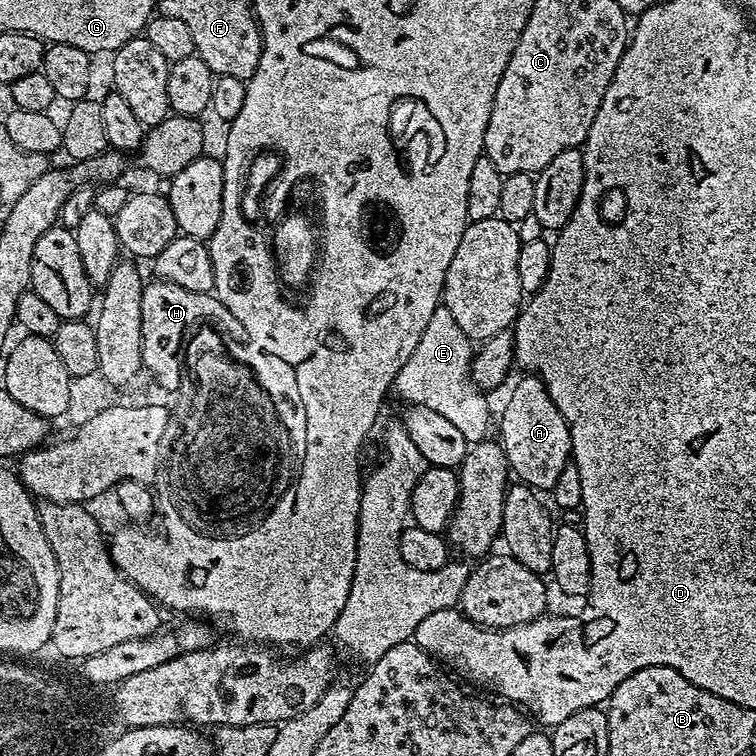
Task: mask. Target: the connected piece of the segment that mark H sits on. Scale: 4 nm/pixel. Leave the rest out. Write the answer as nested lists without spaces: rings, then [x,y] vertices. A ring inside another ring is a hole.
[[[152,278],[147,281],[144,285],[144,289],[142,290],[142,358],[140,359],[140,363],[142,365],[143,371],[145,373],[149,372],[150,375],[156,379],[156,384],[160,388],[165,388],[166,391],[175,393],[177,389],[180,387],[180,372],[182,376],[182,369],[186,364],[186,353],[188,351],[188,342],[192,339],[192,336],[195,335],[197,331],[205,326],[211,326],[216,330],[225,330],[224,328],[233,328],[237,327],[236,319],[232,317],[230,314],[230,310],[226,310],[226,306],[221,302],[221,300],[216,299],[215,295],[205,294],[203,292],[195,292],[194,290],[186,290],[182,286],[178,286],[174,282],[170,282],[169,280],[162,280],[159,278]]]

